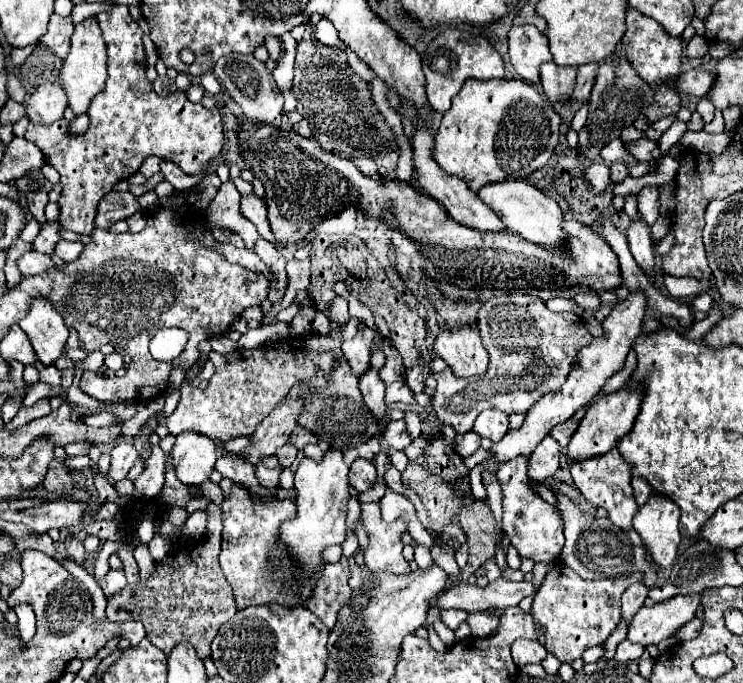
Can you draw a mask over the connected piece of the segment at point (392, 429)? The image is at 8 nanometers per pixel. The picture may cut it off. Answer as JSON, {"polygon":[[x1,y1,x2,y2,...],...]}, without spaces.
{"polygon":[[391,421,387,425,387,429,383,431,383,437,385,437,387,445,397,451,403,451,411,443,411,437,405,431,405,421]]}

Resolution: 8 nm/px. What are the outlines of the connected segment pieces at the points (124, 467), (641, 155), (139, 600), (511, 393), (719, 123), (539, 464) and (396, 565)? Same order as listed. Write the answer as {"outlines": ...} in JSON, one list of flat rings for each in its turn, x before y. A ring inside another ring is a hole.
{"outlines":[[[119,441,109,455,111,455,111,465,109,465,107,477,113,481,125,479,125,475,133,467,133,463,139,459,139,451,129,441]],[[637,139,633,143,625,143,625,147,639,161,651,161,651,159,661,157,661,151,659,151,657,141,651,141,651,139]],[[215,503,205,507,207,529,205,533,185,547,171,549,165,563,155,563,155,571,145,581,127,583,121,593,107,603,109,621,141,621,147,631,147,639,165,655,181,643,189,641,199,659,211,657,211,641,219,627,227,623,235,613,235,599,227,579,219,567,219,543,221,543,221,509]],[[525,293,489,297,479,309,477,327,483,347,489,353,487,373,463,381,451,377,451,369,433,375,437,379,437,389,431,397,433,413,457,433,471,431,477,415,489,407,505,413,527,413,545,393,565,383,579,349,593,339,579,315,551,313,539,297]],[[718,109,715,110,715,116,711,123,705,124,704,131,708,133,718,134,725,131,725,124,722,112]],[[547,435,529,457,529,477,539,483,545,481,557,471,559,459,561,459,559,445,555,445,555,439]],[[379,503,361,505,361,523,369,535,369,547,365,551,365,565,371,571,393,571,409,573,409,563,403,559,401,533,405,531,403,521,385,523,381,519]]]}

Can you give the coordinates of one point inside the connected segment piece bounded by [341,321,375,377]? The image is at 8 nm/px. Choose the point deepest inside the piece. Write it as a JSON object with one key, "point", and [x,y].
{"point":[356,350]}

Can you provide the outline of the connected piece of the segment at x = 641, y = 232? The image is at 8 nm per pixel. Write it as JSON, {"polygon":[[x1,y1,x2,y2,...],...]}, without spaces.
{"polygon":[[637,217,631,221,631,227,627,229,627,241,629,249,633,253,635,263,641,267,641,271,649,277,655,279,655,267,653,267,653,241,649,233,649,225]]}

